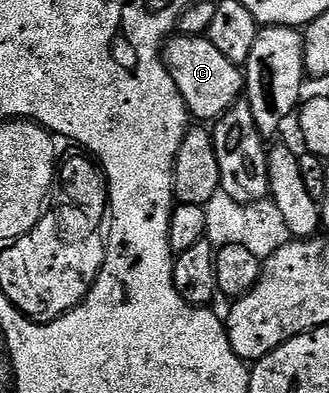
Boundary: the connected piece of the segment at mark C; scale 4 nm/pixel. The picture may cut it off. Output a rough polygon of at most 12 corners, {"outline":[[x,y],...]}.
{"outline":[[174,35],[163,59],[194,121],[242,99],[242,69],[205,36]]}

